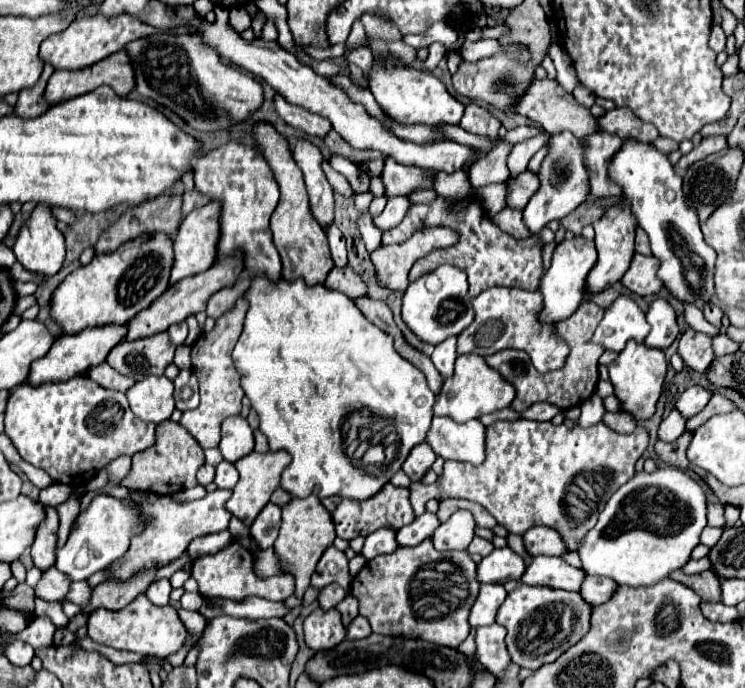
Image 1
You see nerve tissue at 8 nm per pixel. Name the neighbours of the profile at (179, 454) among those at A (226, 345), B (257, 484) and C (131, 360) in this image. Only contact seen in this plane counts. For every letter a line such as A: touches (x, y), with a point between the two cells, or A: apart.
A: touches (191, 435)
B: apart
C: apart

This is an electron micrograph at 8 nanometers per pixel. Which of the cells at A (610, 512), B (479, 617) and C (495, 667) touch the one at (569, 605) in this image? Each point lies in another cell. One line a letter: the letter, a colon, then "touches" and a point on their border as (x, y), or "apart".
A: touches (605, 576)
B: touches (499, 607)
C: touches (505, 640)

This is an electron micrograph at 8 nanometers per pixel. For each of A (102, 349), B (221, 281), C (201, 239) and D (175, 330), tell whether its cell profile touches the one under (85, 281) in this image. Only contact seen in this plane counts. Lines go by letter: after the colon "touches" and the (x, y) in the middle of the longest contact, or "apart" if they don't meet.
A: touches (92, 328)
B: touches (148, 305)
C: touches (171, 262)
D: apart

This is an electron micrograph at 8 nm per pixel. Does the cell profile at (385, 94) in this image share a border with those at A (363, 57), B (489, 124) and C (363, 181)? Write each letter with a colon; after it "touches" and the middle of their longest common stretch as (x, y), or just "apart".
A: touches (372, 65)
B: touches (462, 115)
C: apart

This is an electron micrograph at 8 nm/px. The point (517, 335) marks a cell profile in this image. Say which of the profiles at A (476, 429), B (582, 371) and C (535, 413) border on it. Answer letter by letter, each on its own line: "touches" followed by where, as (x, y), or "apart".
A: apart
B: touches (530, 357)
C: apart

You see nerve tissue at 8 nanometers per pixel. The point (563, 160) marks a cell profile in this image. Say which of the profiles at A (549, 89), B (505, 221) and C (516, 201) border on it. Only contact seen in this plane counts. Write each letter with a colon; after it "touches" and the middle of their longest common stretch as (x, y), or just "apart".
A: touches (569, 131)
B: touches (524, 223)
C: touches (535, 192)

